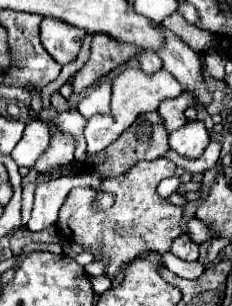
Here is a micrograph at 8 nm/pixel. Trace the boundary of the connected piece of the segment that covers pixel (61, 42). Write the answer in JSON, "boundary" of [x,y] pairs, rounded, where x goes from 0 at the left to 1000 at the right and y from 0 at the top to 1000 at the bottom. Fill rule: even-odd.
{"boundary":[[[190,56],[172,75],[181,147],[224,180],[224,193],[259,212],[310,206],[328,193],[362,121],[371,121],[371,108],[353,95],[259,75],[250,62]]]}

